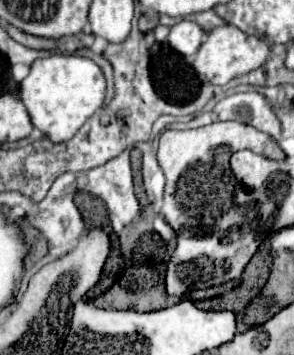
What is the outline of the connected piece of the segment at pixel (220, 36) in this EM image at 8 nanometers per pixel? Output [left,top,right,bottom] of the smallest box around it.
[194,25,272,85]

